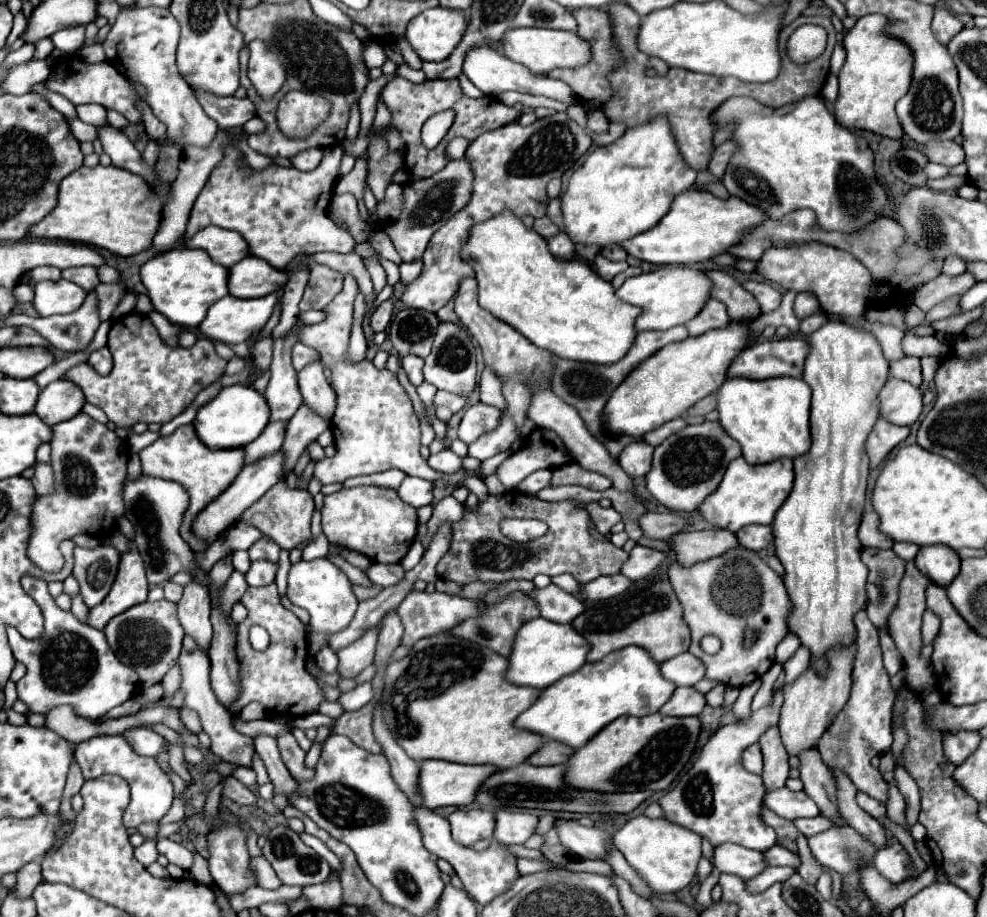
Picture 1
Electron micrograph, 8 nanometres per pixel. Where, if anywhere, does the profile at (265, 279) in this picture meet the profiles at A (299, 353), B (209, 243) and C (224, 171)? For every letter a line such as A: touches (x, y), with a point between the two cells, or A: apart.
A: apart
B: touches (239, 261)
C: touches (267, 261)

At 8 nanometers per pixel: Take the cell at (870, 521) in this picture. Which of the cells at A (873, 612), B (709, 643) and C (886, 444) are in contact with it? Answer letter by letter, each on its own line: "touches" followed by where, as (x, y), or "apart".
A: touches (877, 547)
B: apart
C: apart

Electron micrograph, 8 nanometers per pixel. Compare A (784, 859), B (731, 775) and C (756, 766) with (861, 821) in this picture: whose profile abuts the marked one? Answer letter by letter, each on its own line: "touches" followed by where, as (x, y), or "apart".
A: apart
B: apart
C: apart

